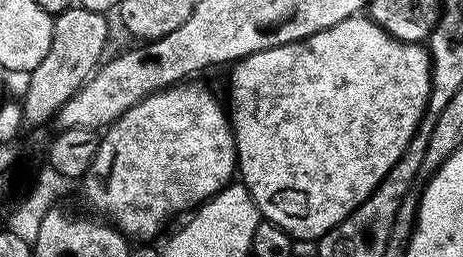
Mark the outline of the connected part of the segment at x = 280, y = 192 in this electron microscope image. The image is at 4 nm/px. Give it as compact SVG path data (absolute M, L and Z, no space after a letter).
M369 16L346 18L341 20L341 24L333 24L333 28L325 28L308 38L281 44L277 48L265 48L261 52L253 52L239 59L230 67L230 70L225 102L229 107L231 130L235 133L238 177L253 196L260 215L266 221L285 228L285 232L289 232L295 240L322 238L337 224L344 222L378 188L381 180L385 180L389 168L393 168L393 164L401 160L409 140L413 140L413 136L418 132L419 121L423 119L423 113L427 110L427 101L431 95L430 49L417 42L402 42L389 36L389 32L385 32L385 28L378 26Z

